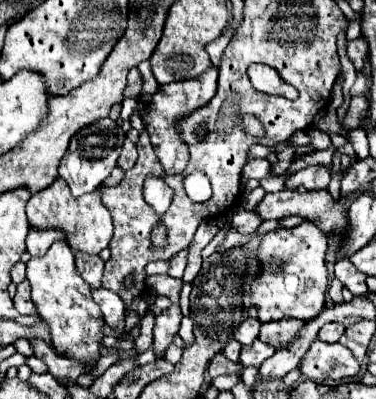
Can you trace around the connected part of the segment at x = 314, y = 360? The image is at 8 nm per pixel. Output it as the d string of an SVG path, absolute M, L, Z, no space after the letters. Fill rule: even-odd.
M314 341L298 365L300 373L316 383L352 379L360 373L360 363L350 349L340 343Z

